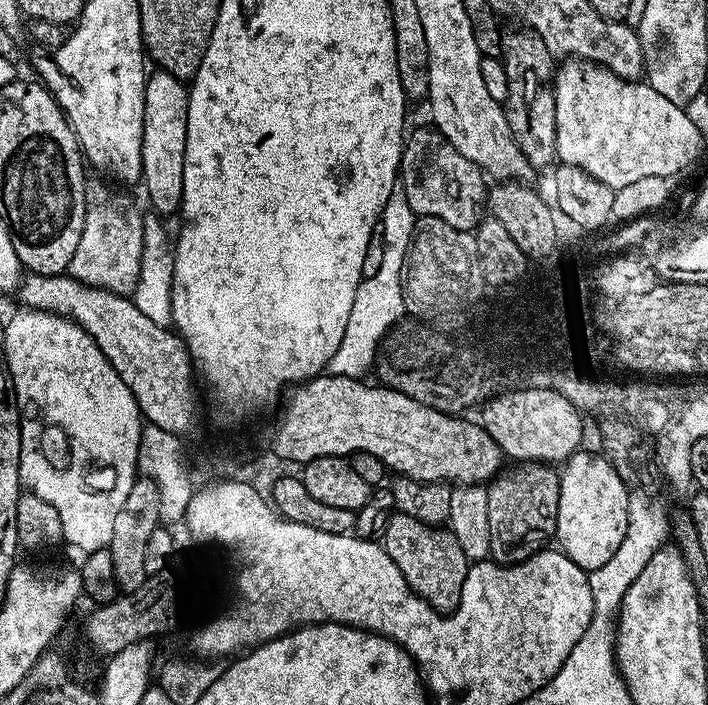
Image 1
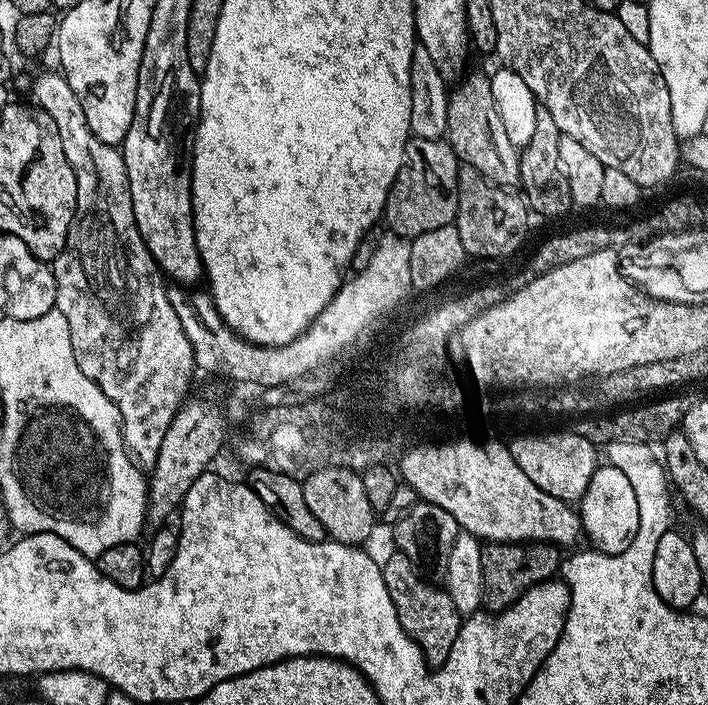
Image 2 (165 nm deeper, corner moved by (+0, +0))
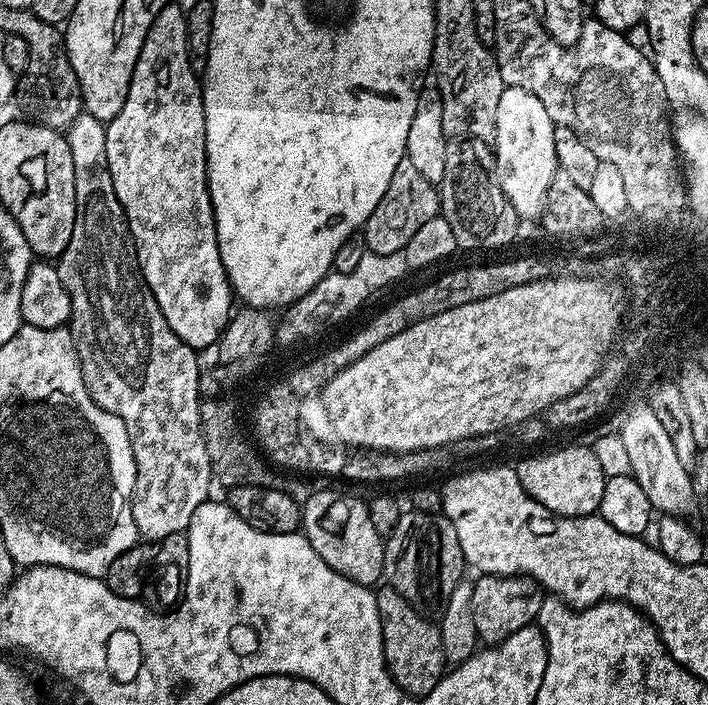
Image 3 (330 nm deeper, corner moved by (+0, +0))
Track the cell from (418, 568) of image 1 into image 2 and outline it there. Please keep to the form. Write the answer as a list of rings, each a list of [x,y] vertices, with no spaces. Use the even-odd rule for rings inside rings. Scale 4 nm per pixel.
[[[399,550],[393,551],[388,561],[383,561],[386,590],[390,590],[390,598],[398,610],[398,622],[402,622],[402,630],[410,639],[415,640],[424,652],[424,661],[429,669],[435,670],[444,665],[446,658],[456,647],[458,630],[462,618],[458,610],[454,610],[454,602],[450,602],[450,594],[443,587],[429,582],[415,566]]]

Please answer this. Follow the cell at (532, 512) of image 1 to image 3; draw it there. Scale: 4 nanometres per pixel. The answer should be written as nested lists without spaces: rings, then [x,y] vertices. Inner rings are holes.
[[[477,575],[472,585],[472,609],[479,643],[498,646],[503,640],[510,638],[510,634],[533,623],[540,615],[544,599],[545,589],[531,576]]]

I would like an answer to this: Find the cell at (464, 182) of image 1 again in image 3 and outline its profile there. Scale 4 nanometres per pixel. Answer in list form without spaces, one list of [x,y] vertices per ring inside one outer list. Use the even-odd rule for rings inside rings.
[[[407,158],[398,162],[390,186],[382,194],[382,202],[374,206],[374,214],[365,222],[362,229],[364,247],[374,254],[394,254],[403,252],[406,242],[414,238],[414,233],[430,218],[440,215],[440,194],[437,185],[426,182],[422,173]]]

